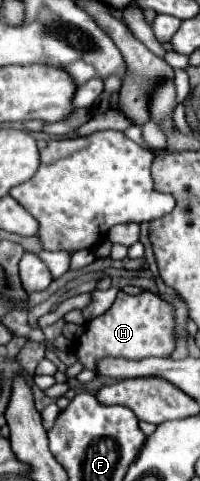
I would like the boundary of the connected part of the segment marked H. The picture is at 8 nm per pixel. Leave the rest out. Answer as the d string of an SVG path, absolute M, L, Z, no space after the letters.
M119 291L111 309L85 323L85 331L77 339L77 361L95 371L95 365L103 357L123 357L141 361L147 357L171 357L175 351L175 307L155 293L127 295Z

